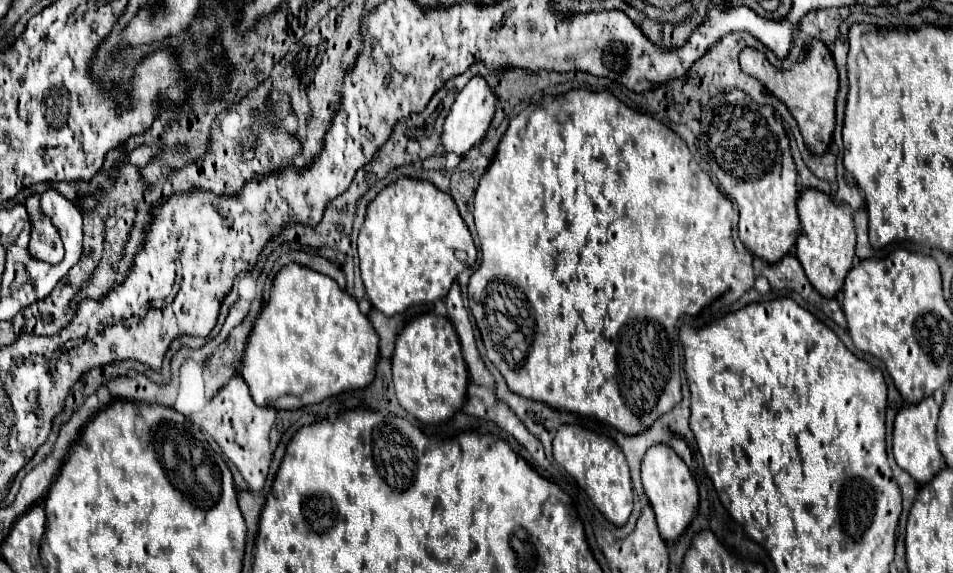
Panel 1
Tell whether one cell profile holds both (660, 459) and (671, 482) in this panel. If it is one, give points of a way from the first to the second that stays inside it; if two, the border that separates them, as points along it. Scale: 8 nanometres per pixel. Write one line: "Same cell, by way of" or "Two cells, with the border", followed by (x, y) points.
Same cell, by way of (661, 472)

